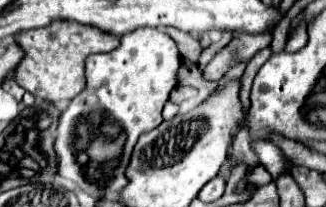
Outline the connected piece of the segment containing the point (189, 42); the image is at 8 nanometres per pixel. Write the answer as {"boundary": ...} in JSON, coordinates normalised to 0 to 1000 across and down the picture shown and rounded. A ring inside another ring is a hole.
{"boundary":[[[506,130],[500,150],[537,188],[537,208],[549,217],[549,256],[555,256],[561,285],[580,285],[592,304],[610,285],[617,217],[610,217],[610,198],[592,169],[561,159],[561,150],[543,150],[543,140],[525,140],[525,130]]]}

